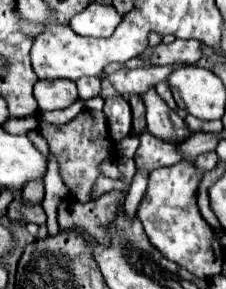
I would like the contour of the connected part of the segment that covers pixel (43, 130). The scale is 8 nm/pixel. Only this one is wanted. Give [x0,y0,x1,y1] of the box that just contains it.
[40,110,112,202]

